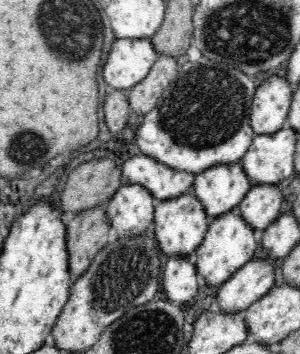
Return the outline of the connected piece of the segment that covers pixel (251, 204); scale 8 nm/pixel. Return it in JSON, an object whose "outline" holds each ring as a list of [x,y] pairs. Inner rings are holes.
{"outline":[[[268,184],[252,185],[241,204],[237,207],[238,212],[251,229],[255,229],[257,234],[265,231],[268,226],[277,221],[281,214],[281,194],[280,186],[269,186]]]}

